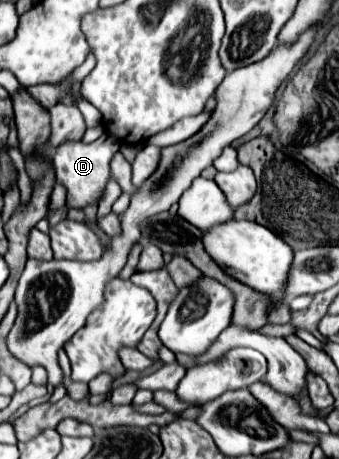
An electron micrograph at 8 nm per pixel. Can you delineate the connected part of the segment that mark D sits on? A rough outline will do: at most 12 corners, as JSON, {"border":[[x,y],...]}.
{"border":[[120,141],[64,143],[52,159],[66,207],[98,205]]}

